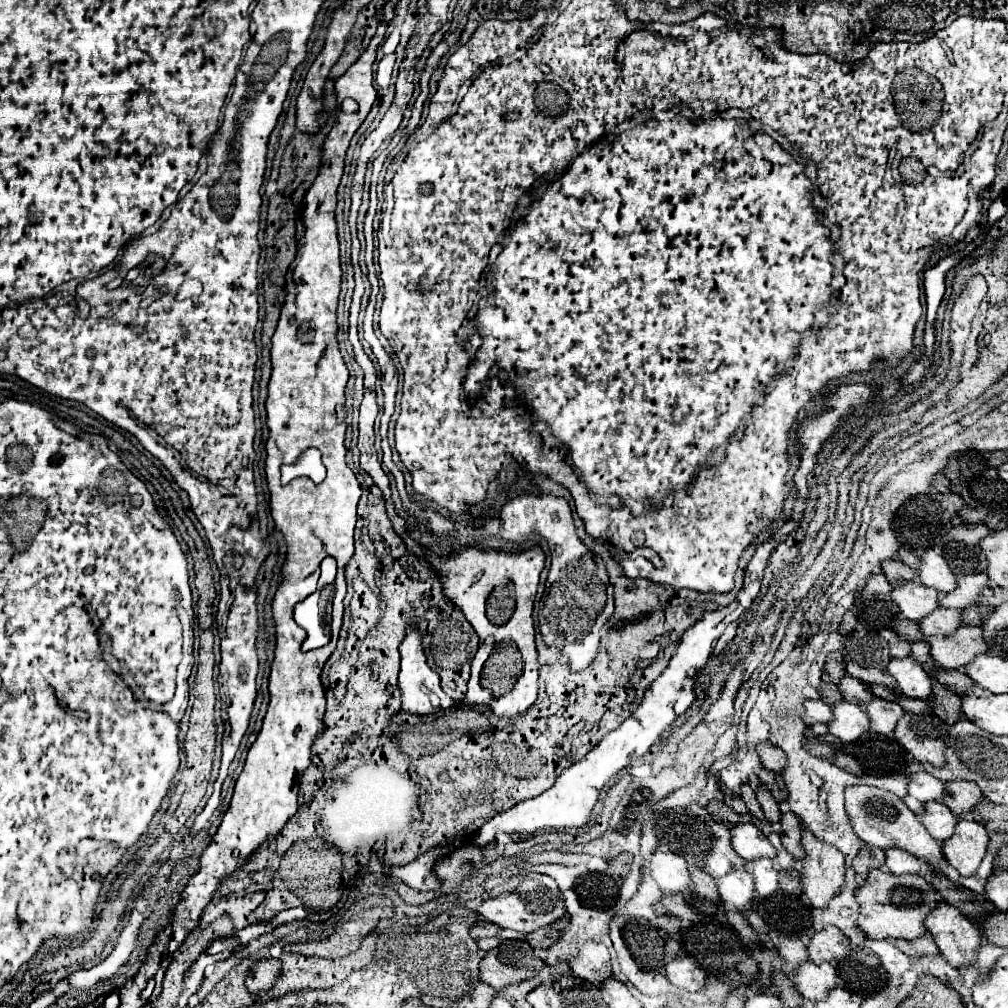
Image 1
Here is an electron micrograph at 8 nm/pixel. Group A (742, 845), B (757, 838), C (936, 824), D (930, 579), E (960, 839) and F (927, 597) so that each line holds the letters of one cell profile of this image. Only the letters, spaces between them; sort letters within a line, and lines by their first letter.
A B
C
D
E
F

